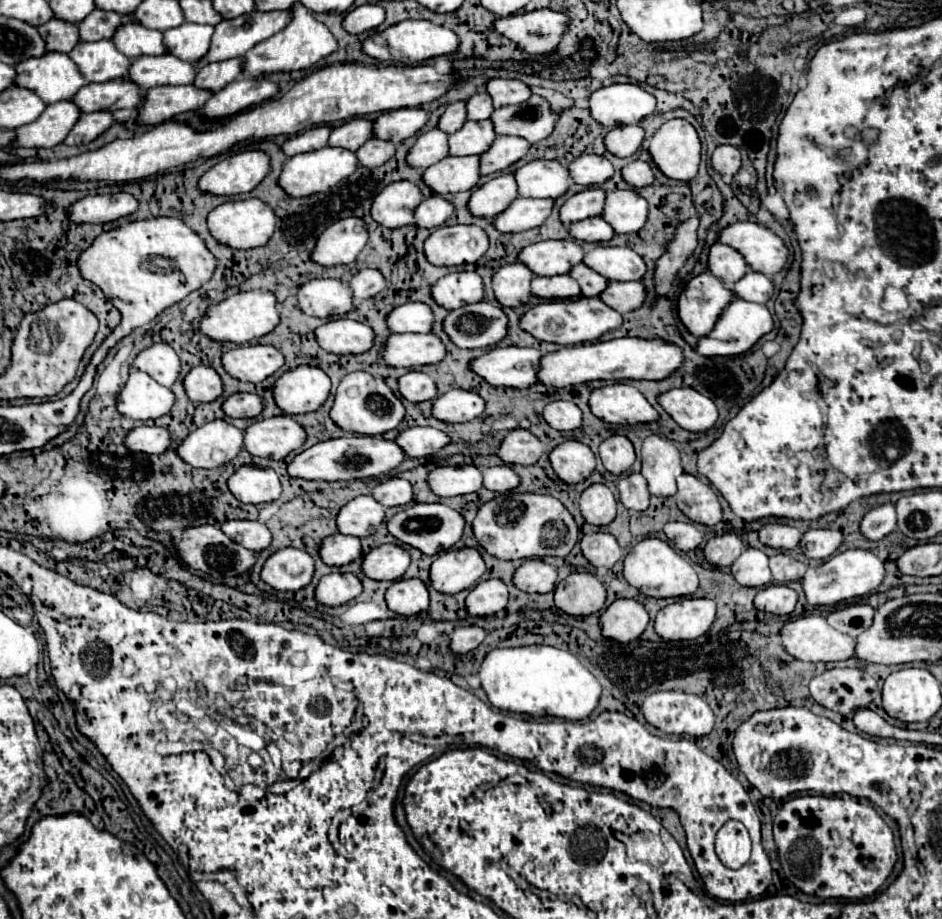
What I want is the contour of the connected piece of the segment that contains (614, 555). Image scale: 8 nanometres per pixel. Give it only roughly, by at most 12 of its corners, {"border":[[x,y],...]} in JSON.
{"border":[[609,532],[585,534],[583,556],[597,568],[613,568],[623,556]]}

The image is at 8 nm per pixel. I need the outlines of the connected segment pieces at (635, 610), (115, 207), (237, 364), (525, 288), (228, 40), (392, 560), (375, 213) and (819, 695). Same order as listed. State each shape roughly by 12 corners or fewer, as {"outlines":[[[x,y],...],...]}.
{"outlines":[[[617,598],[601,616],[605,638],[631,642],[649,624],[649,612]],[[125,192],[85,196],[71,222],[103,224],[135,212]],[[249,344],[221,356],[237,380],[261,382],[283,366],[273,346]],[[521,262],[493,276],[499,304],[517,308],[531,296],[535,274]],[[293,10],[251,12],[215,26],[199,62],[243,56],[281,32]],[[397,544],[373,548],[363,572],[373,580],[399,580],[411,556]],[[411,182],[385,186],[371,216],[385,228],[413,222],[421,192]],[[831,668],[809,682],[833,712],[865,708],[877,682],[861,668]]]}

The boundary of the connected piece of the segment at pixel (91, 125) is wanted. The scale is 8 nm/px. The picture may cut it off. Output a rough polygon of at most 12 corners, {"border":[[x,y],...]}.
{"border":[[89,112],[79,118],[67,146],[97,140],[113,126],[111,112]]}

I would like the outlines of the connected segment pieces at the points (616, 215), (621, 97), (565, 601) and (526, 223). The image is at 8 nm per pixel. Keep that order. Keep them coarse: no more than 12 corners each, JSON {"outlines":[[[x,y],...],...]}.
{"outlines":[[[633,190],[607,192],[601,218],[615,234],[637,232],[647,202]],[[611,84],[589,96],[603,126],[637,124],[655,98],[637,84]],[[571,572],[555,586],[555,606],[589,616],[607,590],[591,572]],[[515,198],[499,218],[499,232],[541,226],[553,200]]]}

